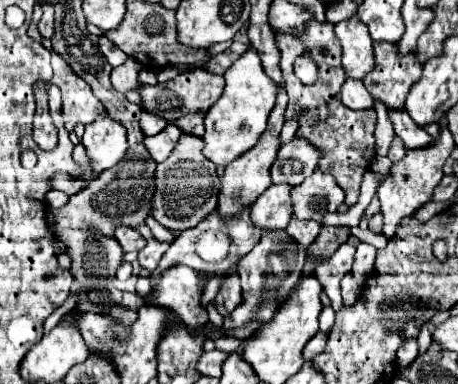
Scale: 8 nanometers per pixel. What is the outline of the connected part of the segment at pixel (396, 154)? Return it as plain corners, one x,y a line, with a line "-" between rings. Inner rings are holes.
394,137
392,147
390,147
390,151
388,151
390,161
392,161
392,163
396,163
396,161
400,161
404,155
406,155
406,147
404,147
404,143
402,143
398,137

